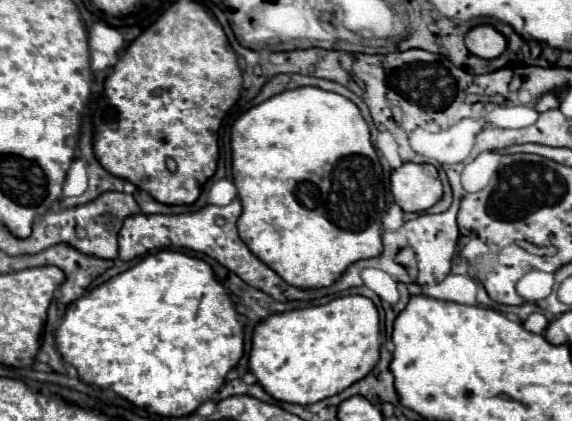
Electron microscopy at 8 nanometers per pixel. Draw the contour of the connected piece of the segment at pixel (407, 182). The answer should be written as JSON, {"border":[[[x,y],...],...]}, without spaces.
{"border":[[[405,162],[391,174],[391,192],[403,212],[423,212],[441,200],[443,186],[435,166]]]}

